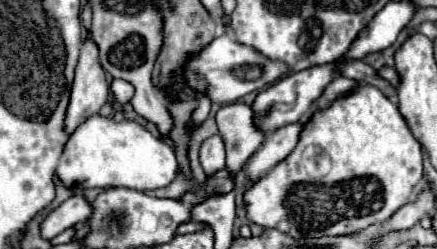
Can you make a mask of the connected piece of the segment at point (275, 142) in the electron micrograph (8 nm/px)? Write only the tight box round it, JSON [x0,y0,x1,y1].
[245,123,301,181]

